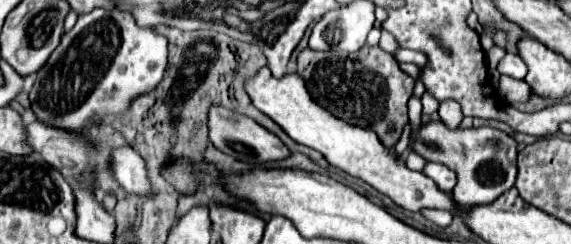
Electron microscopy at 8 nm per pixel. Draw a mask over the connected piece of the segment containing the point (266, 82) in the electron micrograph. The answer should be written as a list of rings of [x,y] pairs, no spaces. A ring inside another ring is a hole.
[[[264,66],[248,84],[246,92],[252,98],[254,106],[270,116],[292,140],[320,150],[322,156],[336,168],[354,174],[354,178],[360,178],[368,184],[372,184],[376,190],[392,198],[398,206],[410,212],[418,212],[420,208],[440,208],[440,210],[454,210],[456,204],[448,198],[448,194],[436,190],[436,184],[424,176],[422,172],[408,170],[400,158],[396,158],[388,148],[376,140],[372,130],[356,128],[350,124],[344,124],[342,120],[336,120],[334,116],[328,116],[310,96],[304,86],[304,80],[298,74],[290,74],[284,78],[274,78],[270,68]]]

